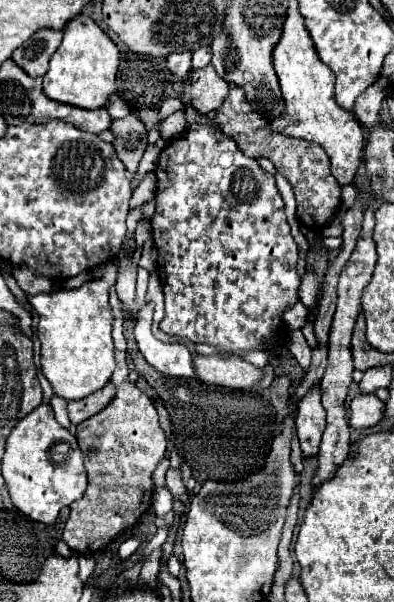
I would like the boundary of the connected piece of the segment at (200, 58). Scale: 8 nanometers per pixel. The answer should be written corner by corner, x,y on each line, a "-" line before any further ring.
200,48
200,50
196,50
196,52
192,54
192,70
198,70
198,68
208,66
208,64
210,64
210,56
212,56
210,48

